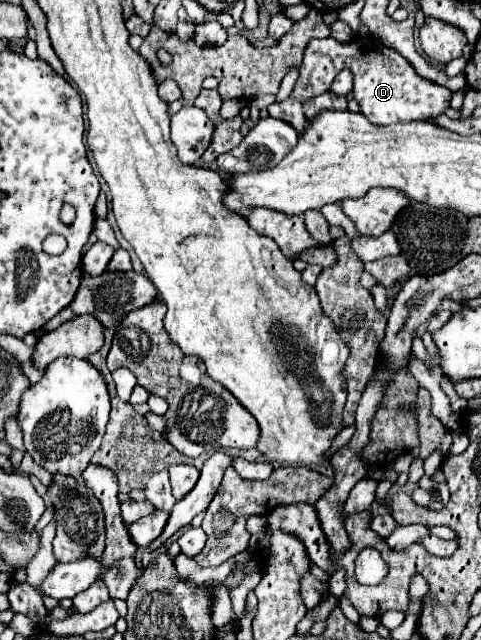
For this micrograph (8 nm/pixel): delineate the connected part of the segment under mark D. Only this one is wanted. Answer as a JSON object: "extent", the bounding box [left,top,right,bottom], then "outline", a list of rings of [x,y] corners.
{"extent":[291,37,449,125],"outline":[[[333,37],[313,39],[305,51],[299,79],[293,87],[291,97],[307,101],[329,91],[335,75],[345,67],[351,69],[355,75],[355,99],[359,101],[363,115],[373,125],[391,125],[399,121],[407,123],[415,119],[437,117],[449,107],[449,89],[419,77],[415,69],[409,67],[409,61],[405,57],[401,57],[397,51],[383,45],[375,37],[357,37],[351,43],[339,43]]]}

